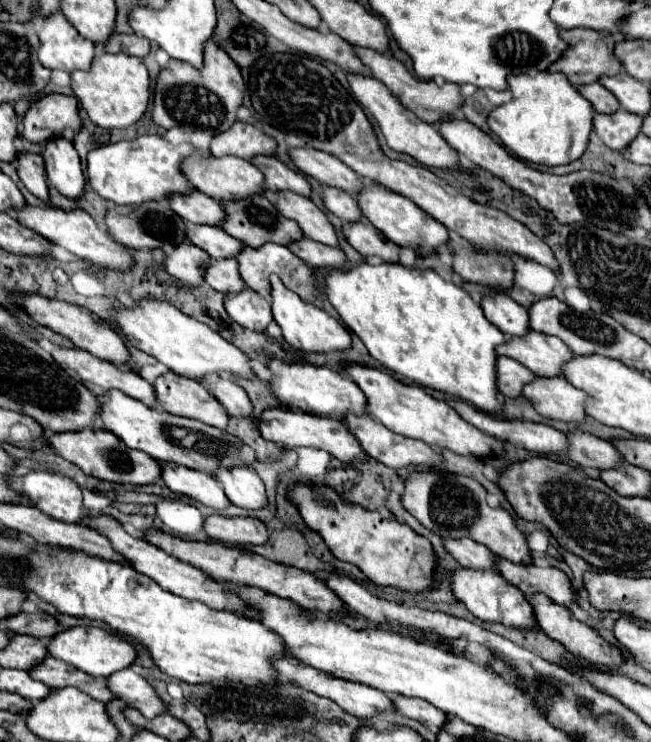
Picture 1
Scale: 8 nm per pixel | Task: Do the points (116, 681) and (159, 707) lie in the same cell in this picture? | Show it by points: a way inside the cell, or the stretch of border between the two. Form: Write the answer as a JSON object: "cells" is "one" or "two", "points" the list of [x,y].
{"cells":"one","points":[[127,692]]}

